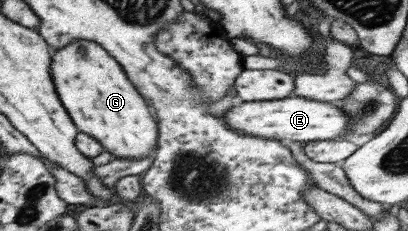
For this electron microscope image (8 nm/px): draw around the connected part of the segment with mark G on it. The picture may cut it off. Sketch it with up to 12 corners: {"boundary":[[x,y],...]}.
{"boundary":[[99,44],[51,50],[78,132],[119,160],[153,155],[156,119]]}

